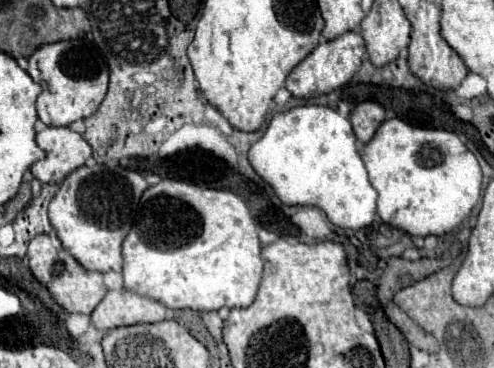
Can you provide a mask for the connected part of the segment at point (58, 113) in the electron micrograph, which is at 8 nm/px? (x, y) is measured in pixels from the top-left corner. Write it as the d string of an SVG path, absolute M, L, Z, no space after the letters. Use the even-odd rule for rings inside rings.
M82 39L38 47L30 55L26 71L38 85L42 85L36 109L44 125L66 127L72 121L90 117L100 107L108 89L108 63L104 55L96 49L96 45Z

